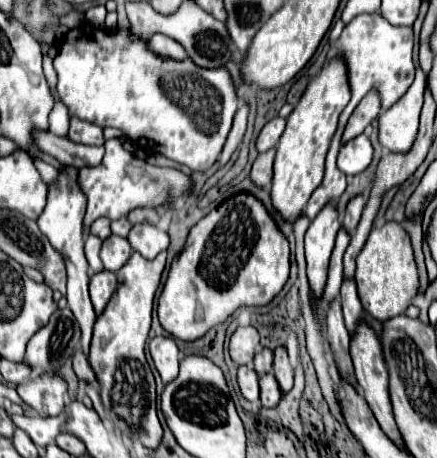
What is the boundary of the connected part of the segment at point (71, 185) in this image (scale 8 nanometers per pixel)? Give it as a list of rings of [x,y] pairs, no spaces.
[[[62,167],[62,171],[58,173],[56,181],[50,183],[48,189],[48,203],[46,209],[42,211],[42,215],[38,217],[38,227],[40,231],[50,239],[52,247],[56,251],[60,251],[60,255],[66,261],[66,271],[68,271],[68,291],[66,291],[66,299],[68,299],[68,307],[72,309],[74,317],[78,319],[80,327],[82,327],[82,347],[84,353],[88,353],[88,345],[92,339],[92,327],[96,321],[96,313],[88,295],[88,261],[86,261],[86,253],[84,253],[84,215],[86,215],[86,205],[88,199],[80,187],[78,175],[80,169],[78,167]]]

